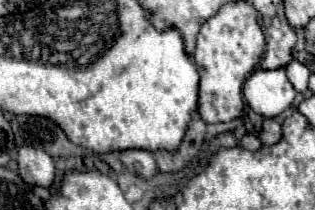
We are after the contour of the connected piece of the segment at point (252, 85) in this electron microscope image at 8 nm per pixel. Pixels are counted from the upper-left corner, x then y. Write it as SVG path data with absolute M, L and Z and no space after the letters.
M256 69L244 83L244 97L258 115L276 117L292 105L296 89L286 77L286 69Z

